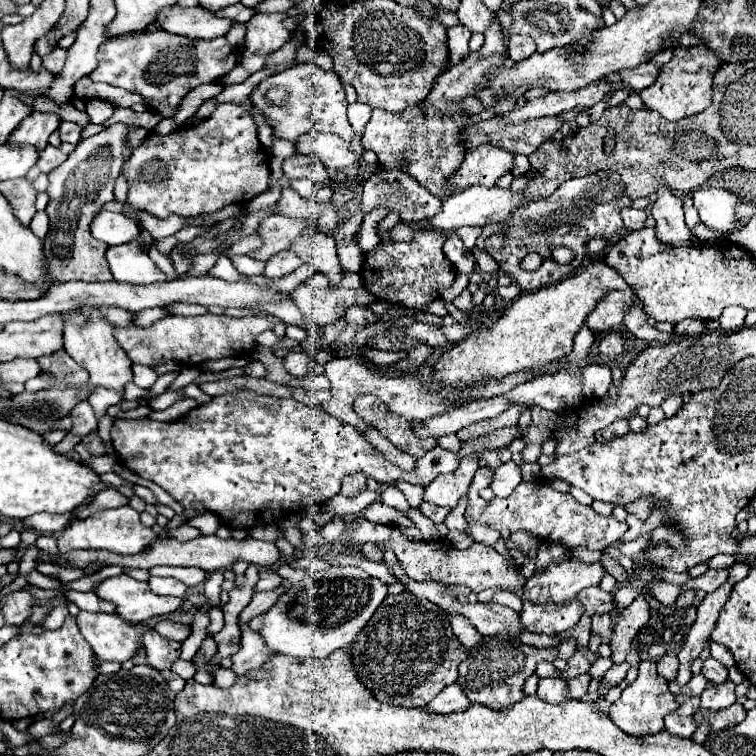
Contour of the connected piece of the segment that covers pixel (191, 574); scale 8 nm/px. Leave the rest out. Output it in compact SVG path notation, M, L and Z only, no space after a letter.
M157 566L157 568L151 568L149 572L151 572L151 576L177 578L187 586L195 586L195 584L199 584L199 582L203 582L207 578L205 570L199 570L199 568L165 568L165 566Z

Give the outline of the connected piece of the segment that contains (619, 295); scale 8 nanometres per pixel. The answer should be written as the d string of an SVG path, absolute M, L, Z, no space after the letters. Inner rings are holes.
M611 292L587 316L585 326L591 328L595 334L621 330L625 314L633 308L633 300L635 300L635 296L629 292Z

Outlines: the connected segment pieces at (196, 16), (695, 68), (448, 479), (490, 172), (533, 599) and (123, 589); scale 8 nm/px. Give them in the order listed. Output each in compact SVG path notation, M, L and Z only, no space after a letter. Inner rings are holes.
M175 4L157 12L157 18L153 20L153 24L157 24L159 30L189 36L189 38L217 38L227 34L233 20L217 18L201 6L183 8Z
M677 46L670 62L661 68L655 84L641 90L639 96L649 110L659 112L667 120L681 120L685 116L703 112L711 104L711 78L719 66L721 60L707 46Z
M477 454L463 456L459 468L453 474L441 474L425 488L425 500L453 510L457 502L467 494L477 468L479 468Z
M489 144L465 154L463 164L449 176L445 190L463 190L467 186L495 186L497 178L513 168L513 154Z
M577 558L549 564L543 572L535 572L521 588L521 598L531 604L567 604L579 590L599 586L605 570L601 562L585 564Z
M127 574L103 580L95 594L101 600L113 602L117 608L117 616L131 624L139 624L153 616L169 614L181 606L181 598L155 596L149 590L147 582L133 580Z

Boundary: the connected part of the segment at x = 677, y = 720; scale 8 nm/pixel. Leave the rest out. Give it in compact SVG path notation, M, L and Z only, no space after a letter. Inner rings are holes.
M685 696L683 704L673 712L677 715L666 715L664 718L665 730L673 736L681 736L681 738L691 738L691 734L695 732L695 722L693 722L693 714L699 708L699 696Z

